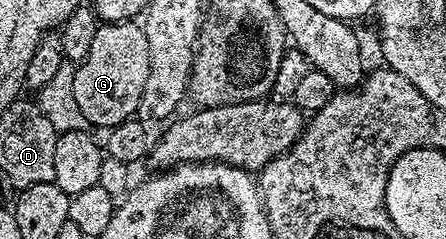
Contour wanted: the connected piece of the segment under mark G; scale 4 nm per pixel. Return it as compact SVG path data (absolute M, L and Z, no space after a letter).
M136 21L123 23L104 23L94 33L94 41L90 45L90 53L76 67L74 77L74 101L78 101L78 109L82 109L82 117L93 128L111 129L125 123L139 112L142 101L142 89L146 89L146 77L150 77L150 45L146 45L146 33L143 26Z

